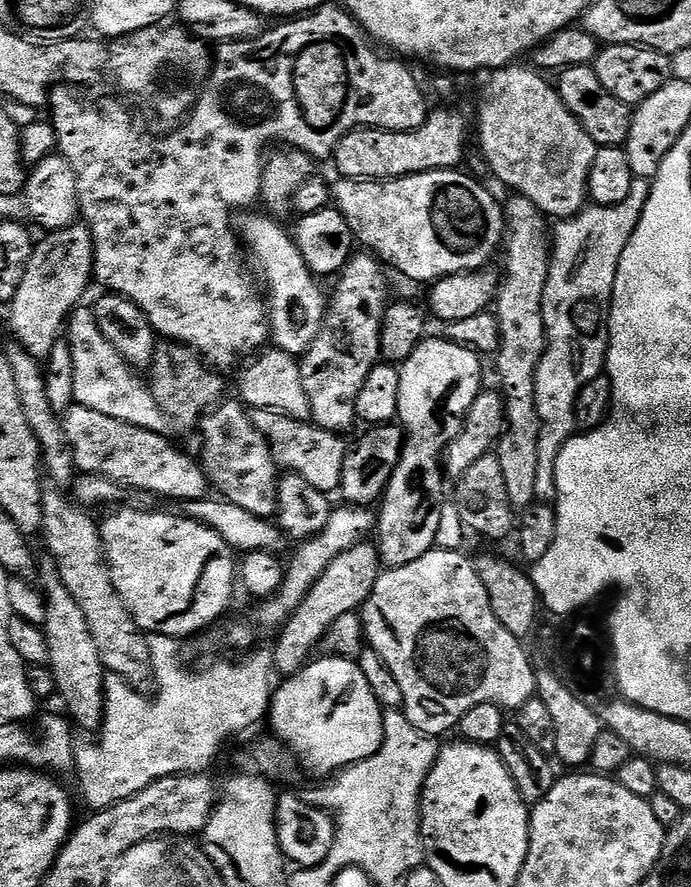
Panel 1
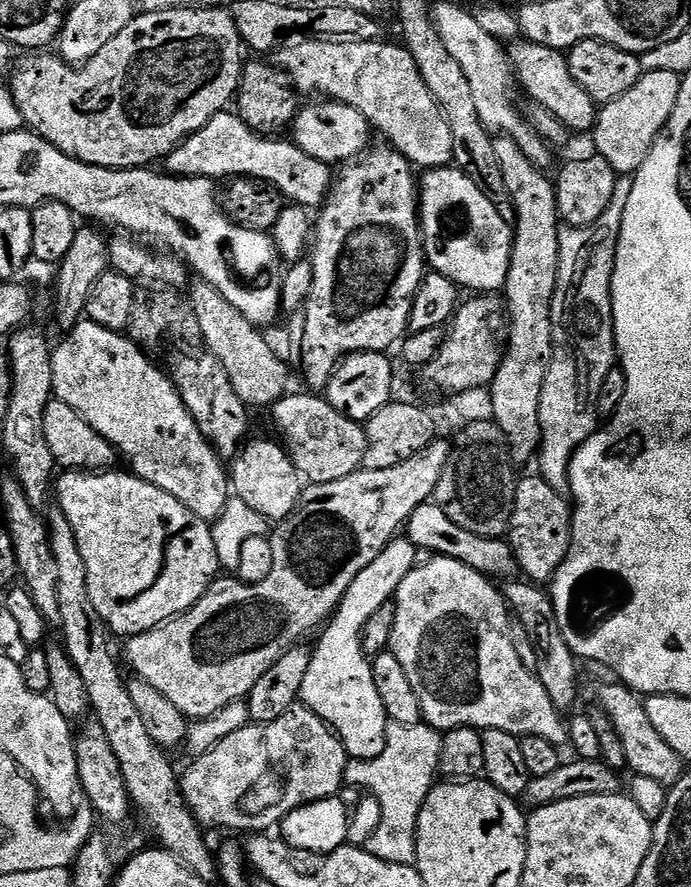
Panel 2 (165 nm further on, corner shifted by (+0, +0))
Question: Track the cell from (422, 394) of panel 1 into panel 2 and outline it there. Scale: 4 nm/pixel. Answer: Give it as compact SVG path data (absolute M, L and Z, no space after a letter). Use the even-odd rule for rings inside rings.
M410 539L392 540L382 550L382 554L378 554L378 558L374 558L374 562L370 562L370 566L366 566L366 570L362 570L362 574L354 578L354 582L350 582L350 590L346 590L342 602L332 613L326 627L319 633L320 641L312 648L310 670L306 670L306 679L302 681L300 700L307 708L314 710L314 714L318 714L327 722L329 728L346 746L349 757L354 760L373 760L378 758L378 754L382 754L382 750L386 750L390 723L386 706L382 704L382 694L374 684L372 660L364 651L364 627L366 622L370 622L370 618L374 618L374 614L378 614L378 610L382 610L384 604L395 597L398 586L402 586L402 578L406 578L406 574L410 574L410 570L416 567L418 563L416 555L418 549Z

